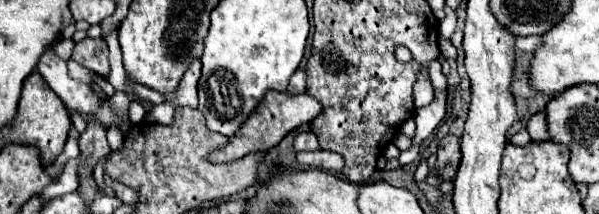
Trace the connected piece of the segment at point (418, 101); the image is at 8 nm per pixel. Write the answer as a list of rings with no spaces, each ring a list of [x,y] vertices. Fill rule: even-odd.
[[[422,71],[422,73],[418,73],[418,81],[414,85],[414,105],[426,107],[432,103],[432,99],[434,99],[434,89],[432,89],[428,71]]]

